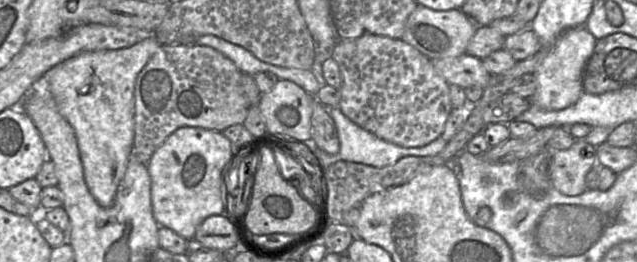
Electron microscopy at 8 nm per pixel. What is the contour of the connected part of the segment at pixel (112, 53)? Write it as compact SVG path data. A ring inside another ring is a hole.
M152 35L127 48L82 52L43 75L58 112L74 129L86 185L104 208L113 205L132 153L137 76L160 46Z

